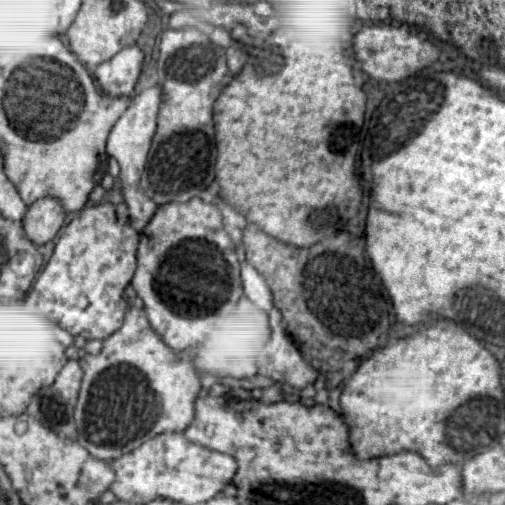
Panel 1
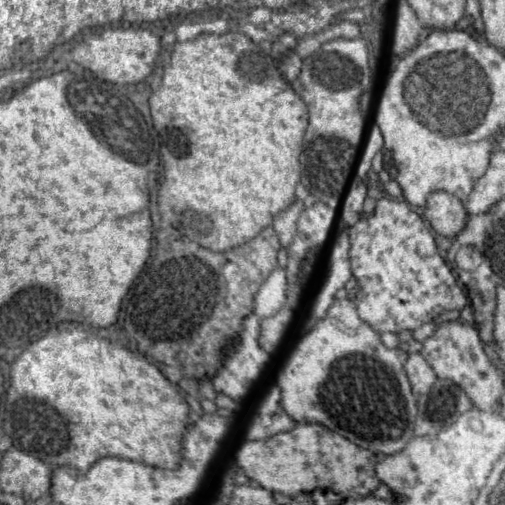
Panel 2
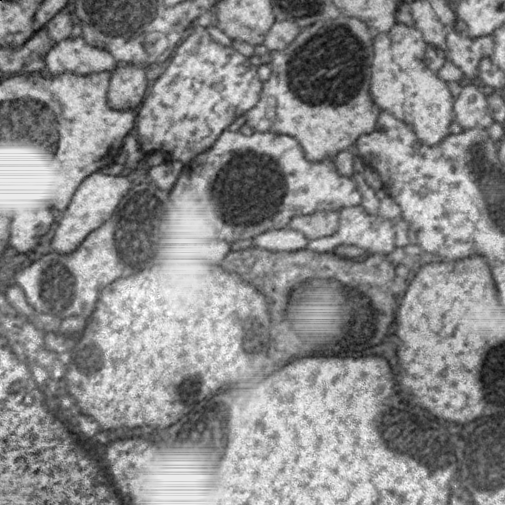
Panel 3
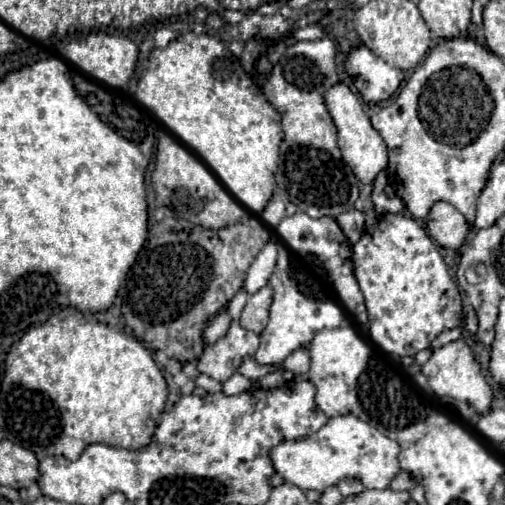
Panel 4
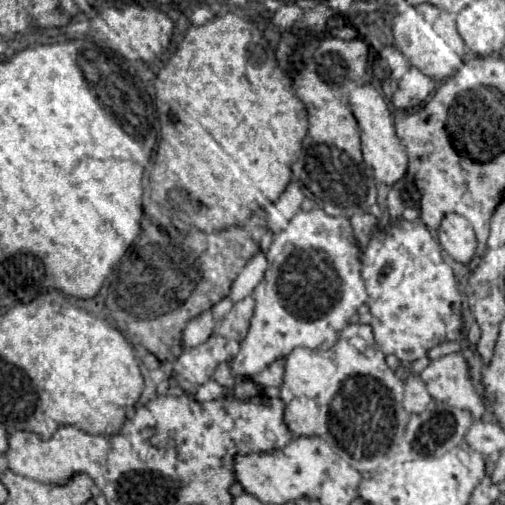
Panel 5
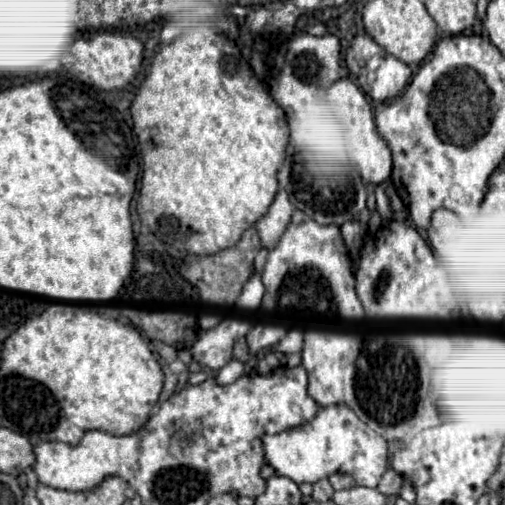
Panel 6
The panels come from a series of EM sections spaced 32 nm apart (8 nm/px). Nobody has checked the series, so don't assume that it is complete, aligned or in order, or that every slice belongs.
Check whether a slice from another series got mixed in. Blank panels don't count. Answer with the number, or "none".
none

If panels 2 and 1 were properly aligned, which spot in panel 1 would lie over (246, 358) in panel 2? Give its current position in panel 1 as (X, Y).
(283, 349)

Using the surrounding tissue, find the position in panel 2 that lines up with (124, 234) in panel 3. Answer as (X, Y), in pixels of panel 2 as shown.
(341, 152)

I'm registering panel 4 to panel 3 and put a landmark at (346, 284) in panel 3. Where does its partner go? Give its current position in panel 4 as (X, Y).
(190, 310)

